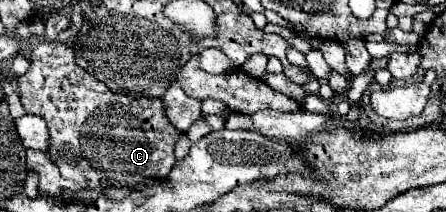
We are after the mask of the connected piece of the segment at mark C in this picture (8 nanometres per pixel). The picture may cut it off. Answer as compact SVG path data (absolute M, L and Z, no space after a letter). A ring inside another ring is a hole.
M44 41L32 49L30 69L18 77L18 95L26 113L40 115L50 131L46 155L60 169L62 189L130 185L148 177L164 179L174 167L174 143L182 133L168 121L160 97L134 99L110 91L76 65L68 43Z

